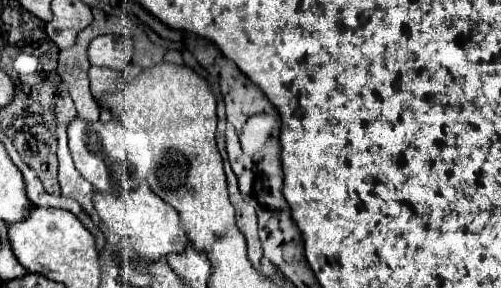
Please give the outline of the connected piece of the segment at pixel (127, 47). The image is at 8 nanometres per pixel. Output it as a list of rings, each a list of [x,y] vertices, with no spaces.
[[[101,35],[89,43],[89,63],[121,71],[131,61],[131,41],[127,35]]]

